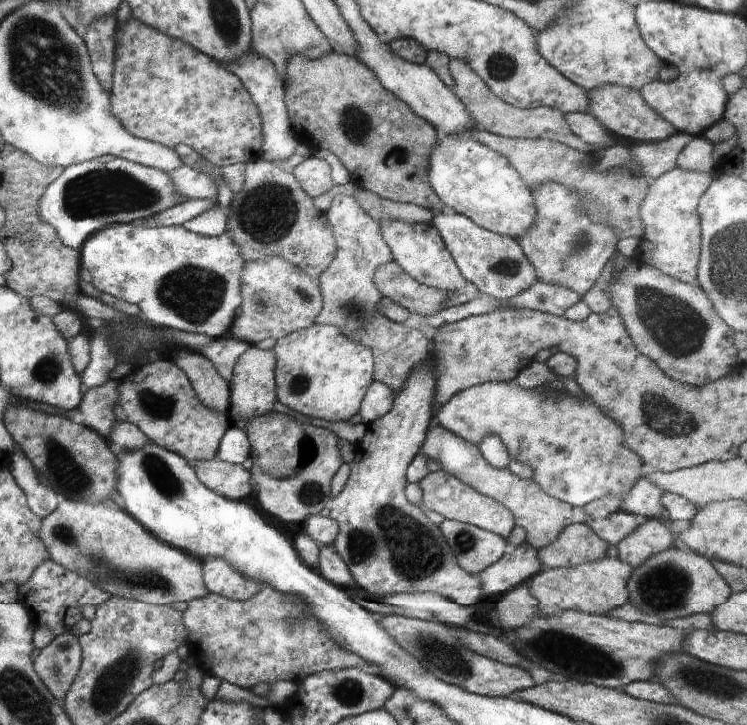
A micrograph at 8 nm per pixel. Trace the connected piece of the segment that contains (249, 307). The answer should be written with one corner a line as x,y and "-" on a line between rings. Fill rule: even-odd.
284,257
246,261
242,274
242,302
228,335
255,346
263,340
279,340
315,324
323,310
319,280
310,277

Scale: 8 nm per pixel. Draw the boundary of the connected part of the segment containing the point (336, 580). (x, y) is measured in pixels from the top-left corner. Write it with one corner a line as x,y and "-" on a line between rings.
320,547
320,551
316,572
322,579
344,590
357,585
348,571
347,565
344,564
333,547

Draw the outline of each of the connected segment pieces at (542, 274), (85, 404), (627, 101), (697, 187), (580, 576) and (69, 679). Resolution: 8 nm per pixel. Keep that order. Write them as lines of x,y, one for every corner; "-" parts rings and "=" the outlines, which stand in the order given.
546,182
536,189
530,189
534,198
537,216
534,225
526,235
517,240
528,263
537,275
537,281
570,289
582,298
600,278
606,263
617,249
619,237
601,223
592,223
586,214
578,211
578,196
571,189
556,182
=
108,379
105,384
89,388
83,392
83,398
77,410
84,416
84,425
94,430
105,440
113,432
115,415
113,409
117,400
119,381
=
602,85
587,92
589,114
615,136
632,142
663,142
677,131
642,99
640,92
621,85
=
675,167
662,177
648,178
648,193
639,209
643,236
630,258
638,265
653,267
666,277
697,283
701,256
701,223
698,206
714,178
707,173
684,171
=
609,556
600,558
596,562
587,561
582,565
574,567
542,568
541,572
530,580
529,590
531,596
537,601
538,610
545,615
553,615
556,611
565,609
575,609
592,615
606,615
610,610
623,604
628,604
630,594
626,590
626,580
630,578
632,570
633,568
628,564
621,562
619,559
610,558
=
71,633
56,635
33,662
40,681
57,702
63,702
81,668
82,656
78,637

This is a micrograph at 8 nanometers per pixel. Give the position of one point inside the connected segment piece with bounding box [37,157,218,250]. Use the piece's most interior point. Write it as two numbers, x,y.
87,197

